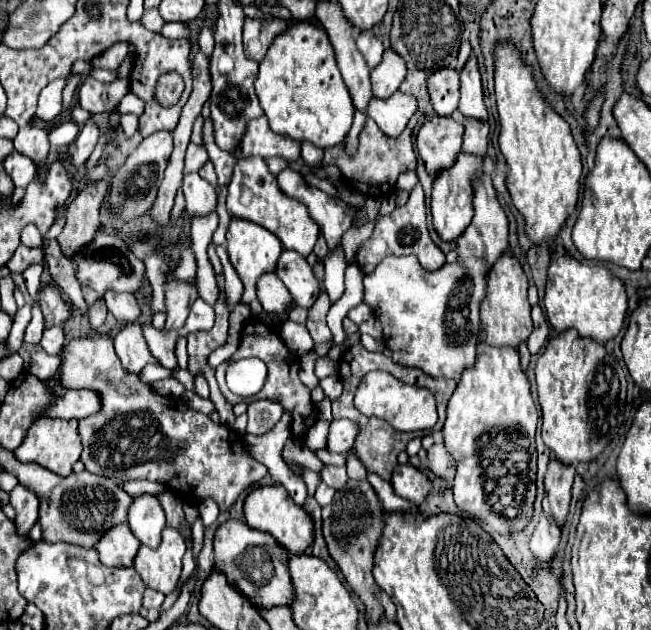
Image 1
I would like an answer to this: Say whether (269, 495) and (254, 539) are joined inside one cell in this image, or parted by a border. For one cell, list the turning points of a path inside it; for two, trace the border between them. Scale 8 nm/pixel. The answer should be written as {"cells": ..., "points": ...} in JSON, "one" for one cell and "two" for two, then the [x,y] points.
{"cells":"two","points":[[244,520],[250,528],[271,534],[280,546],[288,550],[289,555]]}

